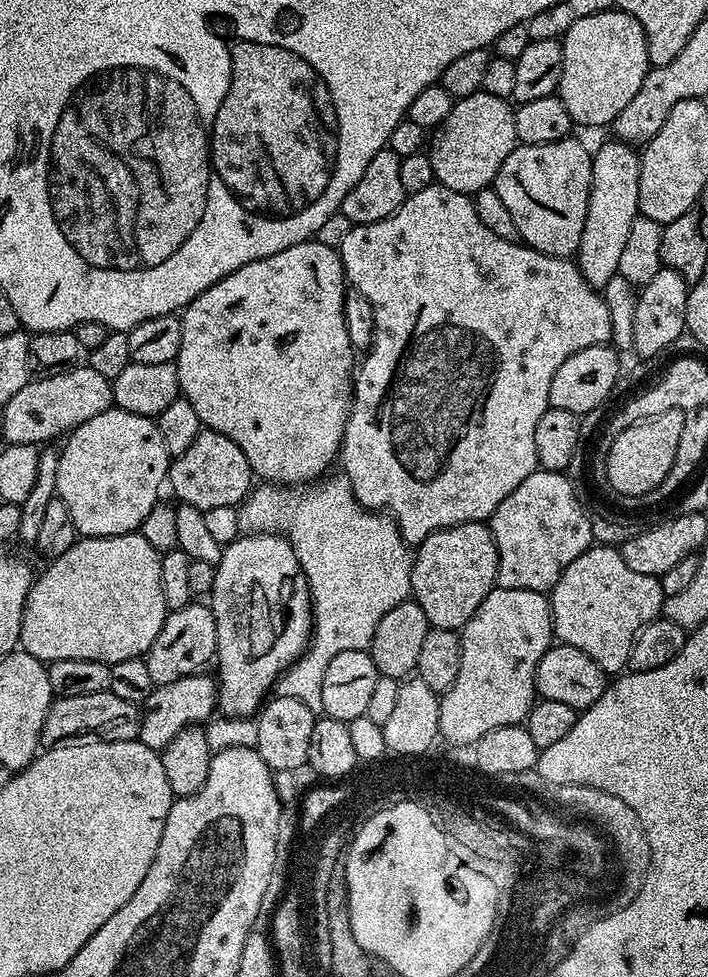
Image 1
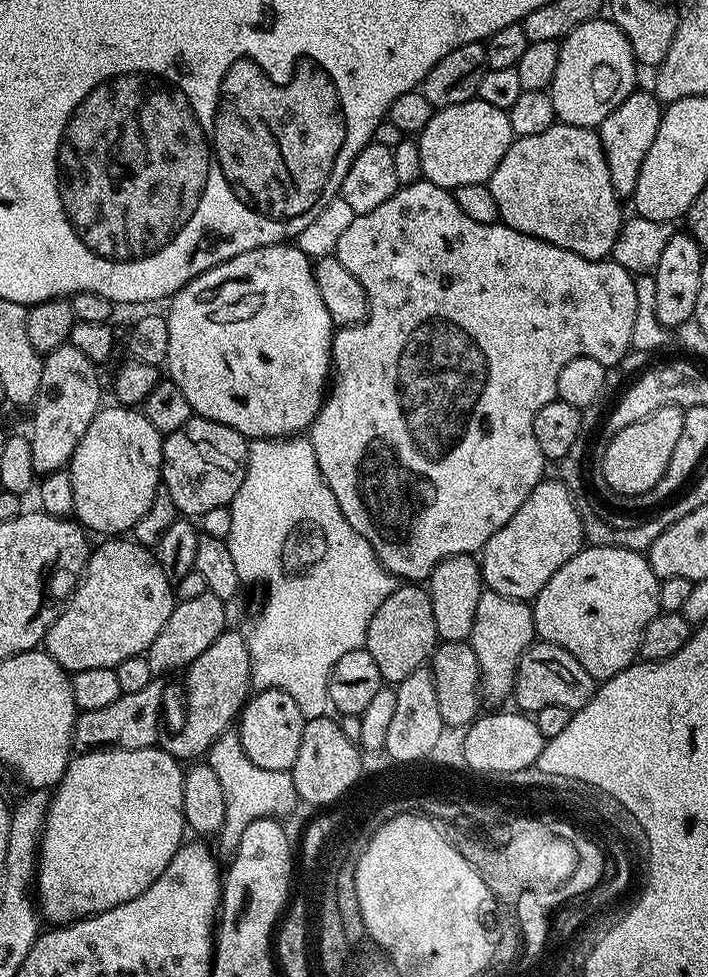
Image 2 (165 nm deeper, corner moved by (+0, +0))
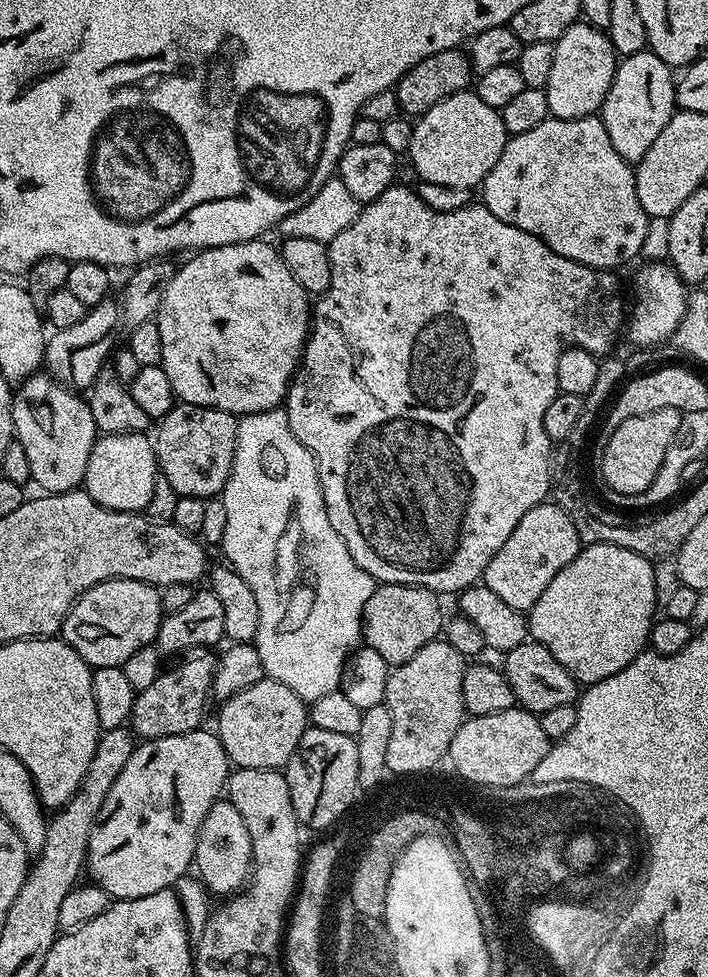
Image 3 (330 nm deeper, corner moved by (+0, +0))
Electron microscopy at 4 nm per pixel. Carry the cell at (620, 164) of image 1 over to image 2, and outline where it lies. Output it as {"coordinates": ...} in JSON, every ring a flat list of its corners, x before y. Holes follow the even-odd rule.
{"coordinates":[[637,90,619,104,600,124,599,134,602,150,606,154,606,166,610,166,610,182,614,182,616,195,621,198,631,197,638,186,638,170,642,170,642,162,646,158,646,150,650,150,654,142,654,134,658,134,662,105,651,91]]}

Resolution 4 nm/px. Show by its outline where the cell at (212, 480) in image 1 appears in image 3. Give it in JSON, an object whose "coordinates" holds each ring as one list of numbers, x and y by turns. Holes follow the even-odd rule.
{"coordinates":[[177,403,170,414,155,425,152,449,156,451,159,475,164,476,181,497,193,496,203,501,219,497,234,466,237,423,237,417,231,416,226,410]]}

